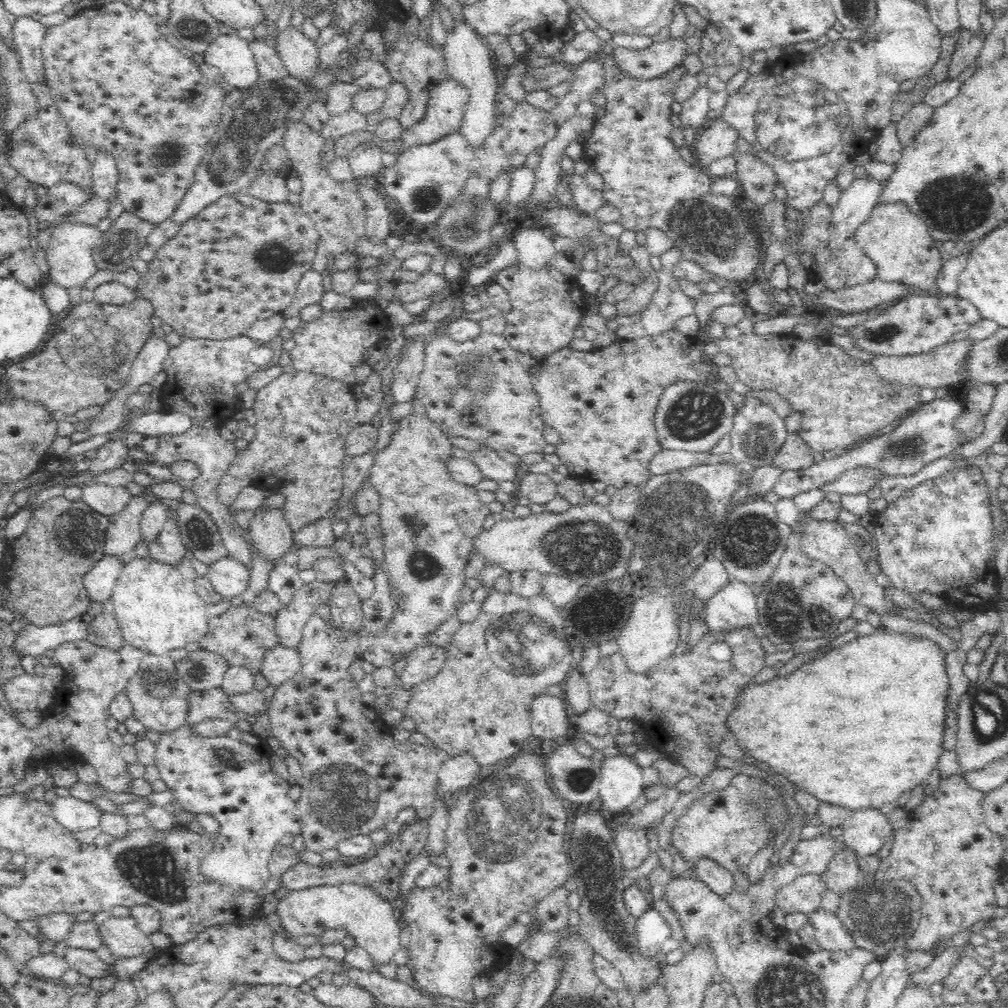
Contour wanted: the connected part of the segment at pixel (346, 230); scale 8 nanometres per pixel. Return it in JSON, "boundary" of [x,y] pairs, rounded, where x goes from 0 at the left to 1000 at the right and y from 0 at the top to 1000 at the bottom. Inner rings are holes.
{"boundary":[[[300,117],[284,123],[280,143],[288,153],[291,173],[300,179],[297,203],[309,216],[316,234],[321,238],[324,253],[333,254],[342,249],[350,250],[350,241],[362,233],[361,205],[355,197],[355,179],[335,183],[325,178],[324,167],[317,166],[321,142],[316,131]]]}

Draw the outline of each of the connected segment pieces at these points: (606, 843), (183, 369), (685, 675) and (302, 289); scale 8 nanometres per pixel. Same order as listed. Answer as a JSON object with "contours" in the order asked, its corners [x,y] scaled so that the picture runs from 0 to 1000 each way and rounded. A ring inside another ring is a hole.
{"contours":[[[[591,798],[577,799],[566,806],[563,817],[565,822],[562,828],[561,837],[564,853],[566,871],[571,877],[571,883],[576,890],[572,904],[577,930],[587,938],[589,944],[603,951],[615,964],[620,972],[621,981],[628,988],[645,984],[655,975],[654,955],[651,950],[638,952],[632,946],[629,925],[629,909],[625,909],[619,901],[617,886],[618,862],[615,844],[605,818],[605,813]]],[[[244,329],[231,334],[210,336],[208,334],[179,333],[179,339],[168,343],[165,355],[160,359],[160,368],[165,371],[165,378],[157,385],[159,392],[159,408],[175,408],[185,410],[189,414],[187,427],[178,430],[155,430],[155,446],[152,454],[161,460],[168,461],[174,456],[186,456],[195,462],[195,471],[189,476],[188,486],[194,492],[194,497],[204,505],[216,521],[226,550],[240,555],[247,563],[247,548],[245,540],[238,531],[232,518],[231,507],[222,500],[216,490],[216,481],[226,468],[237,446],[232,438],[220,434],[216,425],[232,411],[241,407],[236,381],[244,378],[251,369],[261,365],[248,357],[248,347],[257,343],[270,346],[270,359],[275,359],[280,346],[282,335],[276,332],[265,338],[258,338],[244,332]]],[[[744,622],[712,623],[700,627],[688,641],[682,641],[677,649],[663,651],[655,655],[641,667],[630,667],[623,660],[623,655],[615,646],[599,651],[593,660],[585,667],[582,676],[586,687],[586,698],[611,712],[626,713],[631,721],[647,734],[651,744],[658,747],[664,755],[669,754],[681,762],[681,770],[688,774],[698,774],[714,760],[714,738],[718,734],[720,724],[720,709],[727,701],[731,688],[750,670],[761,661],[761,651],[755,641],[755,635]],[[719,636],[726,649],[720,657],[711,657],[703,651],[703,643],[707,637]]],[[[308,266],[295,278],[294,288],[288,302],[281,308],[283,315],[296,313],[300,306],[306,302],[317,300],[319,291],[322,289],[319,283],[319,273],[315,268]]]]}

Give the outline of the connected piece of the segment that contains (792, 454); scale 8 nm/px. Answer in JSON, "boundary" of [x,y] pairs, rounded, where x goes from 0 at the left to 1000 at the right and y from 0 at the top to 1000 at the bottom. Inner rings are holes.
{"boundary":[[[788,429],[780,432],[770,450],[766,451],[765,461],[776,467],[794,466],[806,462],[811,454],[812,452],[803,446],[803,442]]]}

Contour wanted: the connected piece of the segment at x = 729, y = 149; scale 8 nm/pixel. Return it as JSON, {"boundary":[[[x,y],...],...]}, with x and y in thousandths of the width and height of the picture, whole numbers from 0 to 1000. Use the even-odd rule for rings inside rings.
{"boundary":[[[714,117],[710,121],[703,122],[695,129],[694,137],[687,143],[688,164],[692,169],[702,168],[708,159],[724,156],[730,151],[730,139],[732,131]]]}

